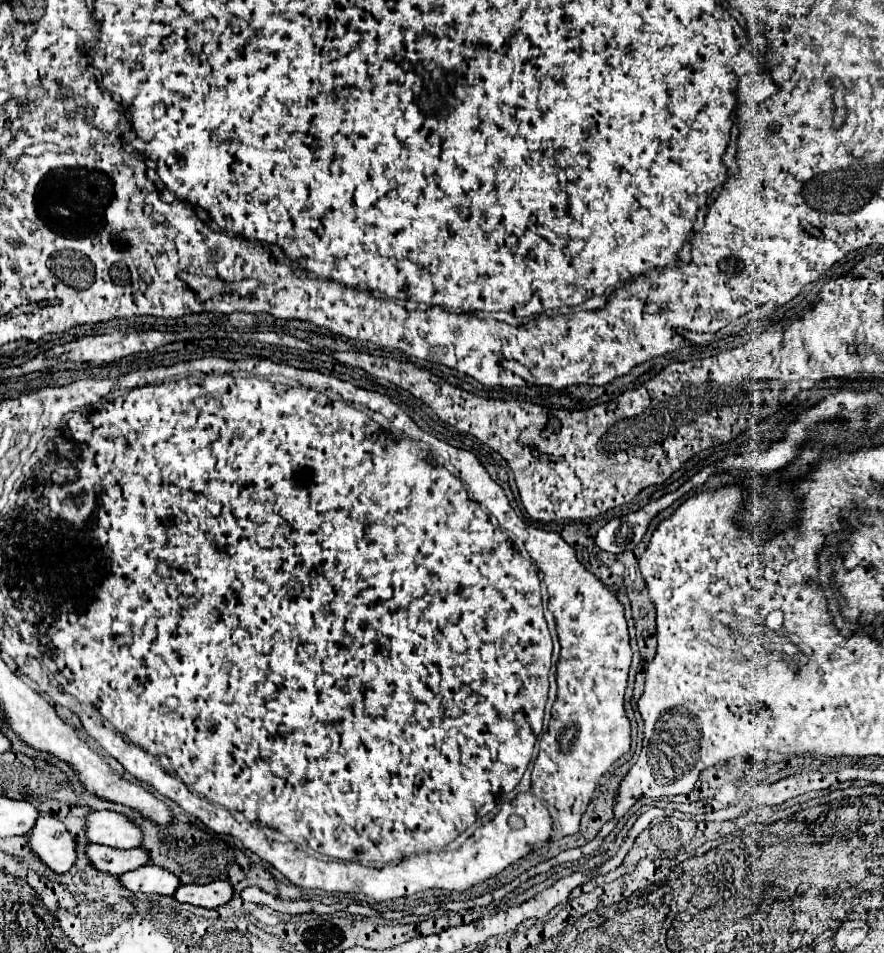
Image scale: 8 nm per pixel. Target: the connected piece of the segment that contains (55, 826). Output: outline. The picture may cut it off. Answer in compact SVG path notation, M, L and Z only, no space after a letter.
M39 814L35 826L27 834L27 846L55 874L63 874L73 866L73 838L59 820L53 820L53 816Z

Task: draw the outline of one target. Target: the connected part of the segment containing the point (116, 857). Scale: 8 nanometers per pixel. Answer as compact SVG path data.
M89 844L85 848L85 854L87 854L87 858L95 870L107 872L111 876L121 876L129 870L141 868L149 860L147 852L141 848L119 850L119 848L105 848L99 844Z

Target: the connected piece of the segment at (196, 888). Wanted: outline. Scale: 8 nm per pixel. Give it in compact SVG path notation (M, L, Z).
M211 882L211 884L187 884L187 886L179 886L173 894L173 898L177 902L185 902L185 904L193 904L193 906L201 906L201 908L217 908L225 902L229 902L233 896L233 886L227 882Z

